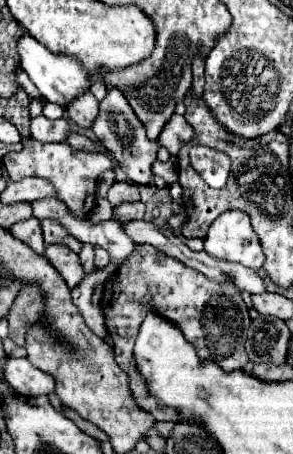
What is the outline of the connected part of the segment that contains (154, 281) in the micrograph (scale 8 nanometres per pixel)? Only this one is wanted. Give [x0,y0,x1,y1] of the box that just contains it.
[101,246,251,422]

